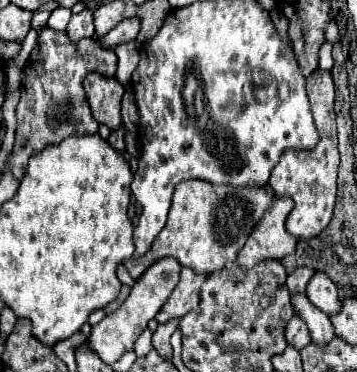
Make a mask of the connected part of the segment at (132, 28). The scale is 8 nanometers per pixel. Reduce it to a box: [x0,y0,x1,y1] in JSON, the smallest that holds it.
[93,18,139,50]

